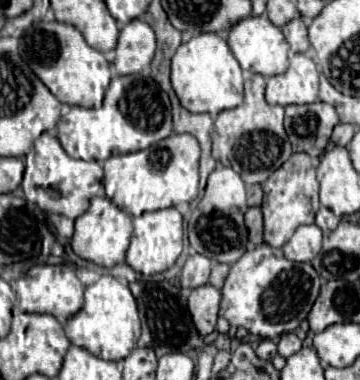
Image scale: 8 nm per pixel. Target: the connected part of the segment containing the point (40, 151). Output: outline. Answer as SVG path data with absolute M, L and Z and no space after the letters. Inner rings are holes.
M43 132L35 140L34 150L27 154L21 188L23 188L23 192L27 196L27 200L35 202L45 212L63 214L67 218L77 218L77 216L81 216L89 208L89 200L96 196L97 190L103 186L103 163L105 161L83 160L79 156L73 156L73 154L69 154L65 150L65 146L61 147L59 140L55 136ZM35 164L37 164L37 168L35 168ZM43 174L49 178L49 182L43 180Z

